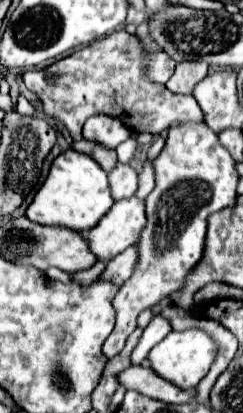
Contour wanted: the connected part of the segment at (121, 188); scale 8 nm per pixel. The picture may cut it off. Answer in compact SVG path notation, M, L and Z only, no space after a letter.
M118 163L110 175L110 191L112 191L112 197L114 201L120 201L120 199L126 199L126 197L132 197L138 189L138 173L132 165L124 165L124 163Z

